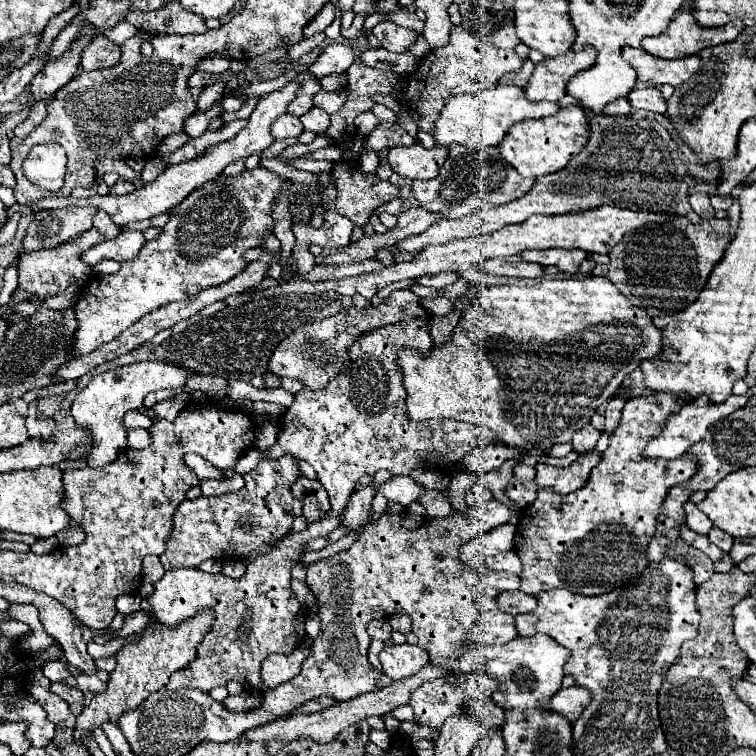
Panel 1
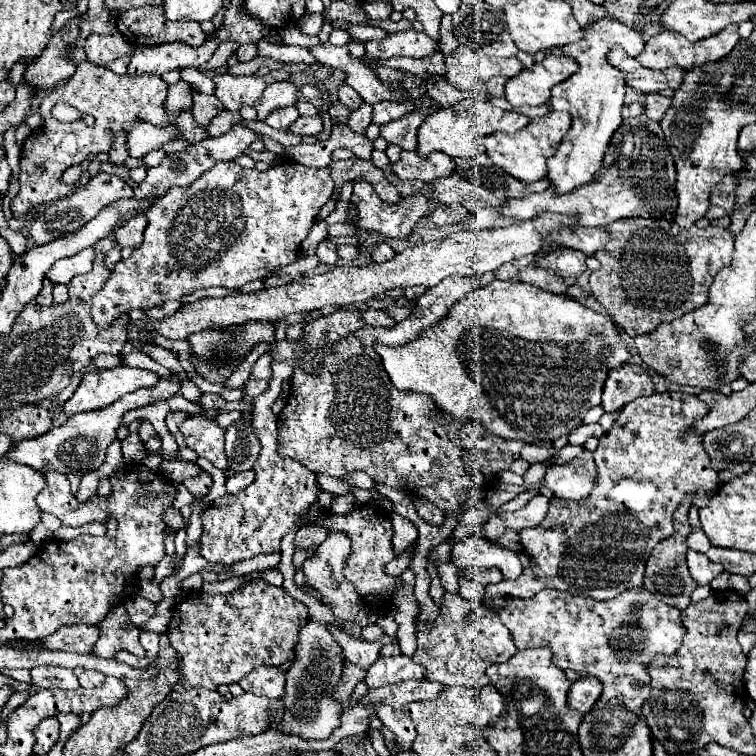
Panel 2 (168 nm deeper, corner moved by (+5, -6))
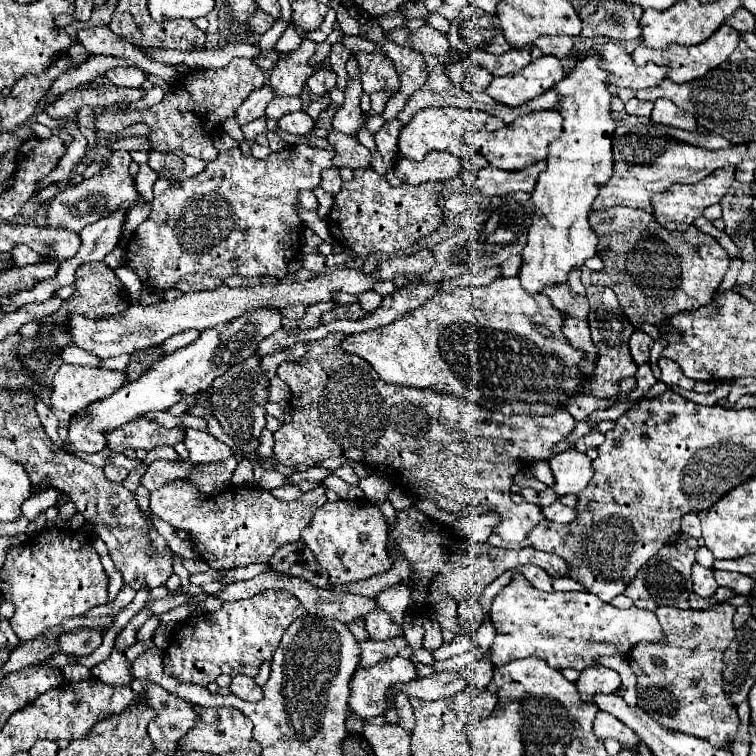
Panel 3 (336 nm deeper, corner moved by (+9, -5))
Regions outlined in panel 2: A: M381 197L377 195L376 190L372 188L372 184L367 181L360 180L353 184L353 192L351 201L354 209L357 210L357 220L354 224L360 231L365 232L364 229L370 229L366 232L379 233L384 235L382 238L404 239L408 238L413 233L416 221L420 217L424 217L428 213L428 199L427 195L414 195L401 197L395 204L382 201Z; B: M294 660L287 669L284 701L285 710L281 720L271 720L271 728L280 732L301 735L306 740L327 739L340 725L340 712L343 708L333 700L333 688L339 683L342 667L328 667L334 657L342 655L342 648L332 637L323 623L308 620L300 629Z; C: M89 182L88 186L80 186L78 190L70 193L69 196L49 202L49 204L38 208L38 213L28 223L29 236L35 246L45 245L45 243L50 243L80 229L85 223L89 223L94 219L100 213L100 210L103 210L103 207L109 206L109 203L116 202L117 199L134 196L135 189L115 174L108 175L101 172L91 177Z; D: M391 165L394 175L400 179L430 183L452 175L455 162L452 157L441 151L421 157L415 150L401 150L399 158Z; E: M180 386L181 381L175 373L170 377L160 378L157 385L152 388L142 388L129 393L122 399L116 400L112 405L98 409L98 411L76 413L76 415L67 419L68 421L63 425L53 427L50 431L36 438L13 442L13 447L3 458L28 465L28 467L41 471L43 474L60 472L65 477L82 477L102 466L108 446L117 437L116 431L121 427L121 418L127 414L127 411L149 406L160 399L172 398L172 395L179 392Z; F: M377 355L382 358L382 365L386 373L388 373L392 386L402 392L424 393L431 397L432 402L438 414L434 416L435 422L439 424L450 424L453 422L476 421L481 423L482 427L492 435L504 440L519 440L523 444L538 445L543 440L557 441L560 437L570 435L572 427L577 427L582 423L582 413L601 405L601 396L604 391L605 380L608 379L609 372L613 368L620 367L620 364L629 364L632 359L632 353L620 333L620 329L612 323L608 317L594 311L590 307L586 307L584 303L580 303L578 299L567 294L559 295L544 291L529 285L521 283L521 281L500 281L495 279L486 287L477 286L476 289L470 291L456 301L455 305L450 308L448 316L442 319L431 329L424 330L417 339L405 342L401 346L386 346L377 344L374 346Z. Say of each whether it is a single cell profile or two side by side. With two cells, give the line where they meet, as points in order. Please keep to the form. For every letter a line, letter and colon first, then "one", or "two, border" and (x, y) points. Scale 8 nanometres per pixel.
A: one
B: one
C: one
D: one
E: one
F: one

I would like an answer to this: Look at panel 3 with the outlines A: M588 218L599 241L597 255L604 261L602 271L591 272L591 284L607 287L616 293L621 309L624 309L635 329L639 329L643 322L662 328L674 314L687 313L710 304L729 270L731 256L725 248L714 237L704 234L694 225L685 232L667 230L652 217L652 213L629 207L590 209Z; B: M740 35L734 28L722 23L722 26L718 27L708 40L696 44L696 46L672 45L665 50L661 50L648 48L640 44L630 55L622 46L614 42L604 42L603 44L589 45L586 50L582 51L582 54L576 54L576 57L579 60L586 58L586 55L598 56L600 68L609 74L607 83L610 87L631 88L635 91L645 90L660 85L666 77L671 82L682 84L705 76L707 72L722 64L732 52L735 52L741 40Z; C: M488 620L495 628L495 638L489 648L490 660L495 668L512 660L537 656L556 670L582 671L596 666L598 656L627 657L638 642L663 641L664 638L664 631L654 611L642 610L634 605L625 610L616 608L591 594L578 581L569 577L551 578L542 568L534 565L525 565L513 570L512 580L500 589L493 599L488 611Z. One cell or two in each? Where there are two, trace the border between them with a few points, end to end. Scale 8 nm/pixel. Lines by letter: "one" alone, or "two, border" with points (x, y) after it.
A: one
B: two, border (631, 55), (633, 61), (641, 66), (647, 62), (662, 65), (667, 70), (667, 76)
C: two, border (519, 568), (528, 580), (542, 590), (549, 592), (558, 590), (586, 591)

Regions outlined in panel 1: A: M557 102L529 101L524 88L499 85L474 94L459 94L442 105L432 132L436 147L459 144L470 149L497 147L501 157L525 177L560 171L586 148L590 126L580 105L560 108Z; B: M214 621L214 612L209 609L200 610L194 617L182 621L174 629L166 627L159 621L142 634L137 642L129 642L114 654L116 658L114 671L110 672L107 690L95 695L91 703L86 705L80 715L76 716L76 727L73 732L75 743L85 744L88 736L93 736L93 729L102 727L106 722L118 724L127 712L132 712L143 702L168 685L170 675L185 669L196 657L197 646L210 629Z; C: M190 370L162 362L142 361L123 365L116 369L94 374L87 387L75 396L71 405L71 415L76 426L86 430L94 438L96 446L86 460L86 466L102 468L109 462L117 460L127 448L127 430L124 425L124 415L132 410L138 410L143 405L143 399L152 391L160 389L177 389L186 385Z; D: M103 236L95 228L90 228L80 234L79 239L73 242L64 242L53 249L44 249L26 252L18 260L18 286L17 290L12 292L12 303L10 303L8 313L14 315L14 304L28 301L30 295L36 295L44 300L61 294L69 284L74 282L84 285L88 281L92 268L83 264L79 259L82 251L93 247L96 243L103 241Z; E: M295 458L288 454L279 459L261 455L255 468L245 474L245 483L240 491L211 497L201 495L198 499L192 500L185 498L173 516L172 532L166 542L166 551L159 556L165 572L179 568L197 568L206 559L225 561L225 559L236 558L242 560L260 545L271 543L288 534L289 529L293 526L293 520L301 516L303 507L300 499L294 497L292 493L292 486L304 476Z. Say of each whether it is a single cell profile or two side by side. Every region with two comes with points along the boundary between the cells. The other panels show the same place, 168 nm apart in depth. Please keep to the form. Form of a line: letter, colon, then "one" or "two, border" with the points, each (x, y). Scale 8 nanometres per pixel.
A: two, border (559, 107), (549, 115), (524, 118), (516, 122), (496, 146)
B: one
C: one
D: one
E: one

